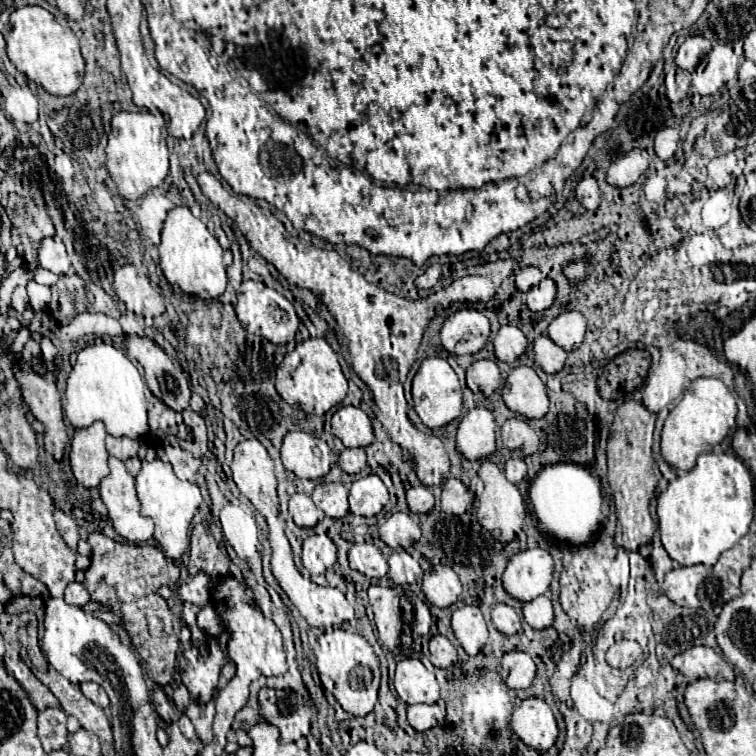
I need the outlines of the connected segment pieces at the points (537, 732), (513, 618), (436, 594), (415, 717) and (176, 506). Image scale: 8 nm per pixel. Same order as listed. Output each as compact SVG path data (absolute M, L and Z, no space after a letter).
M524 699L510 721L520 741L536 751L548 751L558 739L558 725L552 709L542 699Z
M494 605L492 609L492 623L494 627L504 633L504 635L514 635L520 631L520 617L516 615L516 611L508 605Z
M436 565L424 573L422 591L428 603L432 603L434 607L450 607L458 601L462 593L462 585L458 575L450 567Z
M434 703L434 705L408 705L408 723L416 731L428 731L428 729L436 727L438 723L442 723L444 717L446 717L446 711L438 703Z
M154 459L154 461L142 461L142 469L136 475L136 493L142 505L142 515L154 519L156 525L154 537L160 543L164 555L168 555L170 559L180 559L190 547L190 533L188 533L190 523L198 511L198 505L202 503L198 485L192 485L190 481L180 481L174 475L170 463Z

